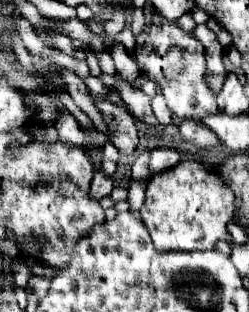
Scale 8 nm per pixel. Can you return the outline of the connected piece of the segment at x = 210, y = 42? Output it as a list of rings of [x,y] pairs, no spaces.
[[[196,24],[196,28],[194,28],[194,32],[192,32],[206,48],[210,48],[210,50],[218,50],[218,52],[222,52],[222,46],[218,44],[218,40],[216,40],[216,34],[206,26],[206,24]]]

